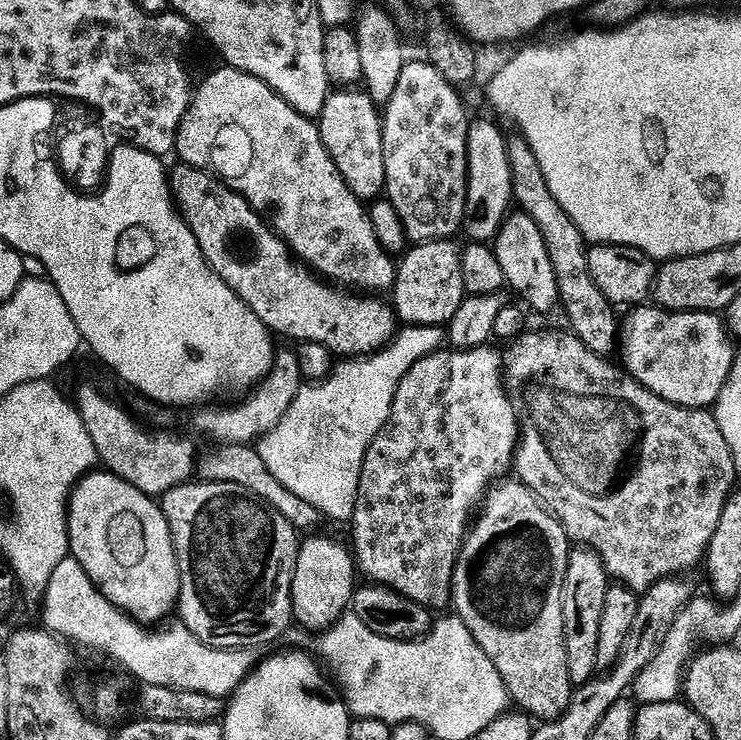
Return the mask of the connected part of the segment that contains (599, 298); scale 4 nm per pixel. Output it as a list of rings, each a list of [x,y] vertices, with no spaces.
[[[516,134],[516,137],[508,140],[508,157],[513,201],[521,211],[534,218],[534,226],[538,226],[538,230],[542,230],[542,238],[546,238],[546,250],[550,250],[550,262],[554,266],[556,285],[560,291],[560,304],[568,315],[567,327],[571,335],[577,336],[594,354],[611,357],[611,352],[615,353],[618,348],[621,325],[618,323],[618,316],[616,320],[617,309],[605,298],[602,290],[594,286],[594,278],[590,278],[589,245],[584,235],[578,230],[574,218],[570,218],[566,210],[562,210],[558,198],[550,194],[550,186],[538,166],[536,155],[528,147],[528,141],[523,135]]]

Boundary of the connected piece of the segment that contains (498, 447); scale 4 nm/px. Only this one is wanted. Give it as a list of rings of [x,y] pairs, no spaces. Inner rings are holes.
[[[492,346],[431,352],[426,358],[422,358],[422,362],[414,362],[414,366],[410,366],[406,378],[402,378],[394,394],[394,406],[390,410],[390,418],[386,426],[382,426],[382,430],[368,447],[366,458],[362,462],[358,498],[350,521],[350,527],[352,527],[350,548],[354,553],[359,575],[373,585],[392,588],[398,594],[420,603],[426,609],[437,610],[436,608],[444,607],[447,609],[452,602],[452,571],[456,569],[456,557],[460,555],[460,548],[464,544],[464,537],[468,535],[474,513],[481,507],[482,501],[487,497],[493,485],[513,471],[519,439],[520,417],[509,389],[506,387],[504,356],[496,353]]]

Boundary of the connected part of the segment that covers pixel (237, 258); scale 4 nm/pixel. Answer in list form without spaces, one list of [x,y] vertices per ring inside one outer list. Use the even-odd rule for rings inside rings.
[[[180,162],[170,172],[170,187],[173,201],[188,229],[198,234],[198,246],[206,262],[246,302],[254,314],[267,326],[268,331],[277,337],[289,336],[293,342],[308,341],[318,343],[340,358],[363,358],[379,352],[398,331],[398,317],[391,303],[383,304],[383,299],[372,294],[353,294],[340,286],[321,282],[305,265],[297,262],[288,251],[283,240],[271,229],[267,220],[255,212],[237,192],[224,187],[219,180],[200,172],[197,168]]]

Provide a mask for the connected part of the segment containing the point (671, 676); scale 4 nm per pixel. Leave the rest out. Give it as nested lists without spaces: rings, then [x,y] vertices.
[[[695,595],[691,602],[680,612],[675,619],[674,626],[667,632],[658,654],[651,659],[649,666],[642,670],[632,687],[632,694],[641,705],[657,705],[660,702],[670,702],[679,699],[682,692],[683,673],[691,657],[695,636],[704,642],[713,643],[714,624],[720,616],[716,616],[719,605],[713,597]]]

